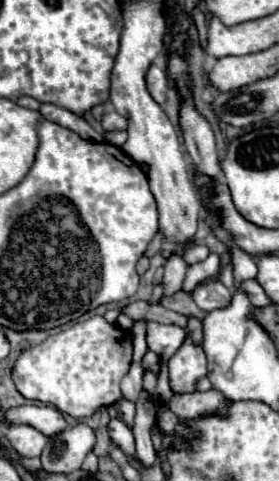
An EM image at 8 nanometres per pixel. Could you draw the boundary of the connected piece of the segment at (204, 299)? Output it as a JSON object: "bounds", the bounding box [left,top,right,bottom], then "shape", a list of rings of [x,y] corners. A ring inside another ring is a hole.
{"bounds":[193,291,231,313],"shape":[[[193,291],[193,301],[205,313],[223,309],[231,303],[231,291]]]}

